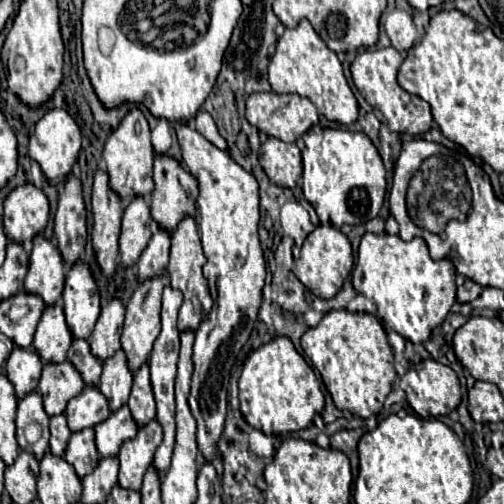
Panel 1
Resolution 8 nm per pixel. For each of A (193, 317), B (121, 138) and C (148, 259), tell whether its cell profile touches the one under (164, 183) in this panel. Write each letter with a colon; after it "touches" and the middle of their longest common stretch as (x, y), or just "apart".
A: touches (181, 219)
B: touches (152, 175)
C: touches (164, 227)

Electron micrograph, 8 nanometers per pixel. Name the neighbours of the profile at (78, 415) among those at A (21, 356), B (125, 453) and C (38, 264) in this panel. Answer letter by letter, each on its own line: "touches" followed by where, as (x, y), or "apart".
A: apart
B: apart
C: apart

